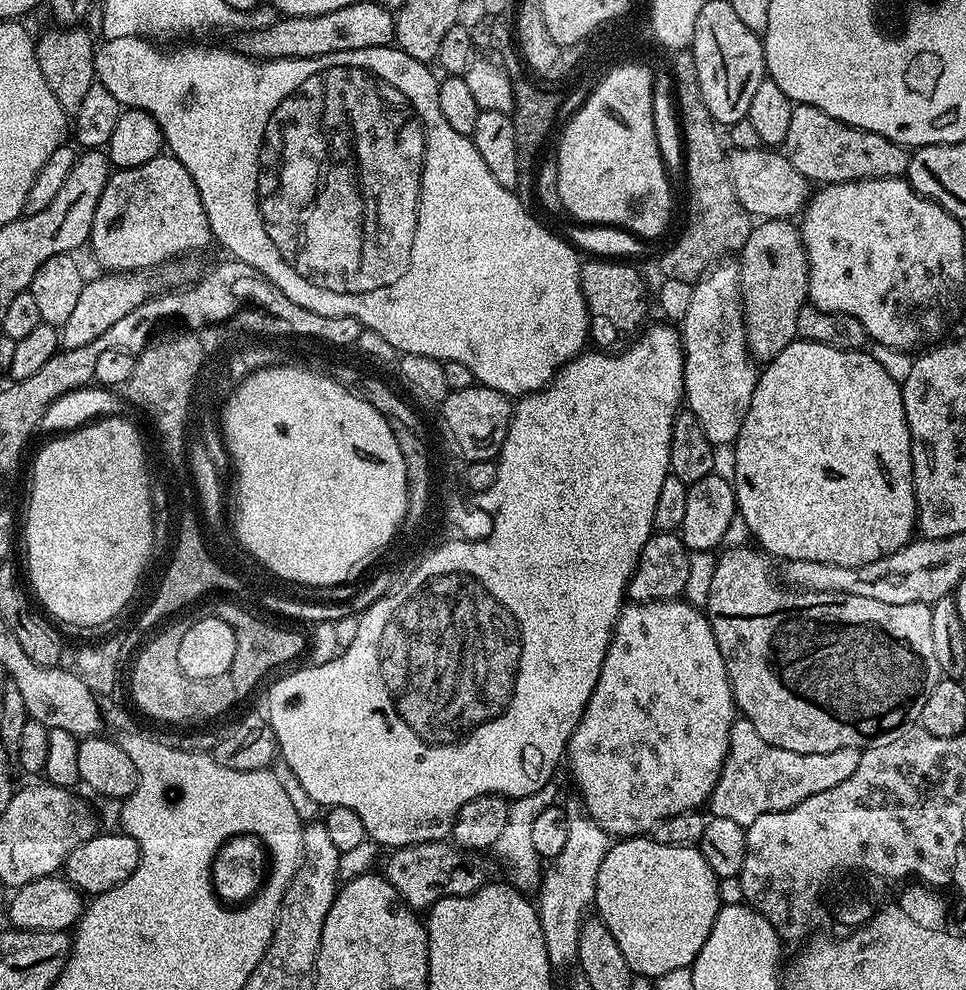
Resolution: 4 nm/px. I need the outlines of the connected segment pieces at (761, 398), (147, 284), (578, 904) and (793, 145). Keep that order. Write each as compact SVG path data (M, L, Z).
M793 340L790 346L786 346L786 350L782 350L782 354L767 361L757 375L754 398L750 398L750 410L746 410L742 430L736 435L731 452L730 479L732 489L736 491L736 511L739 516L746 518L746 526L750 526L752 540L769 557L780 556L779 558L784 560L809 560L861 568L863 564L869 564L878 558L894 554L899 548L905 548L917 531L910 430L902 406L900 385L894 382L894 378L890 378L890 374L886 374L886 370L882 370L882 366L878 366L878 362L874 362L874 358L867 351L847 352L809 340Z
M164 266L155 274L144 272L108 272L100 274L97 280L89 279L85 283L82 295L70 313L70 319L59 325L60 347L63 350L78 350L78 346L86 346L86 342L94 342L98 334L110 330L114 322L119 322L125 314L130 314L134 306L142 306L142 302L151 300L161 290L183 288L197 279L198 272L192 268L176 268L180 266Z
M572 798L566 804L566 811L570 826L564 849L554 859L547 861L538 889L538 911L546 942L546 954L548 961L554 966L568 963L571 965L575 961L580 928L596 899L598 870L610 847L608 833L602 830L602 826L598 826L598 822L588 817L579 799Z
M798 103L792 105L790 127L786 129L782 151L790 166L798 170L798 174L820 186L891 176L903 177L908 170L910 155L904 145L895 144L890 138L882 138L882 134L843 124L838 122L838 118L830 118L830 114L814 106Z

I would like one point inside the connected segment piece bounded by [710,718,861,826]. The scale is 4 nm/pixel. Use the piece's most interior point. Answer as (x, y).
(757, 778)

